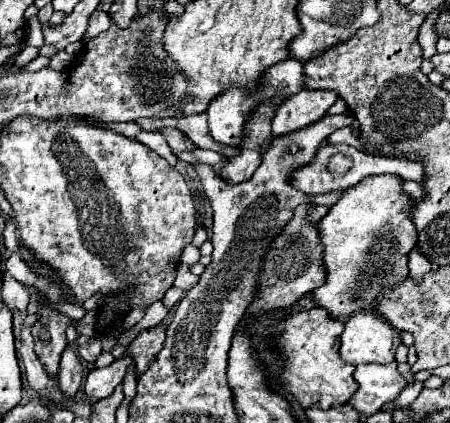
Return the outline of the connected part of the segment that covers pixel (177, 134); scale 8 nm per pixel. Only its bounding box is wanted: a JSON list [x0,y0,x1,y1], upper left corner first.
[158,127,196,153]

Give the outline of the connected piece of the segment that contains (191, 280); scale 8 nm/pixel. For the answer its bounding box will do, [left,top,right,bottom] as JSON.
[174,265,198,291]

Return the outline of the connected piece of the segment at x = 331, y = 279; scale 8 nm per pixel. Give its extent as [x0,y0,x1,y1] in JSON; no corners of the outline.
[312,175,418,317]

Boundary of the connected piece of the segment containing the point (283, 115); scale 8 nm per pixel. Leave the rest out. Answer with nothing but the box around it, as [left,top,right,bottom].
[272,89,338,135]

